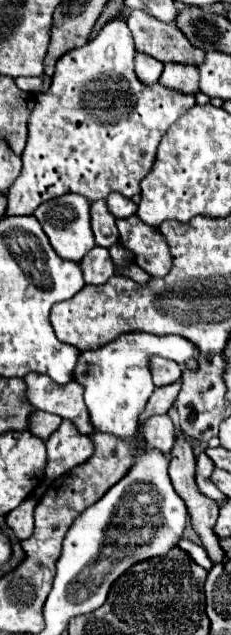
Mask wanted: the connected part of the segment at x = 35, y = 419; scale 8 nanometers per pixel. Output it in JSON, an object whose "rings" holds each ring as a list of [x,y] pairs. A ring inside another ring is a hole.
{"rings":[[[35,410],[35,412],[29,416],[29,420],[27,420],[27,422],[29,422],[31,434],[39,436],[41,440],[47,440],[51,435],[51,432],[59,427],[61,421],[62,418],[60,416],[41,410]]]}

